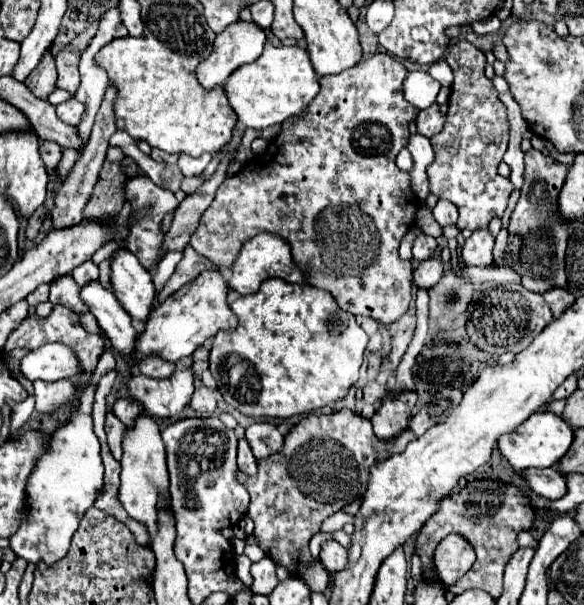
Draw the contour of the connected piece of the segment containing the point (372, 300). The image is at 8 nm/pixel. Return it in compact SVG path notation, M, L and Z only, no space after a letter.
M376 53L368 59L362 59L356 67L352 69L346 69L338 75L330 75L330 77L320 77L320 93L318 97L310 103L310 109L306 111L304 117L292 117L290 121L286 121L280 129L280 133L276 135L276 139L272 141L272 145L268 145L268 149L258 157L258 159L252 159L248 161L240 173L232 175L232 177L226 177L222 181L222 185L218 187L216 191L216 197L212 201L212 205L206 209L206 213L202 215L200 219L200 225L198 229L194 231L192 239L190 239L190 245L200 253L204 255L206 259L210 259L216 267L220 269L230 269L240 247L244 245L244 241L252 239L254 233L272 233L272 235L278 235L282 237L284 241L290 243L290 249L292 249L292 261L298 269L304 269L304 279L308 285L314 285L314 287L320 287L320 289L326 289L332 293L332 297L338 301L338 305L352 313L352 315L364 315L364 317L372 317L380 323L394 323L398 321L406 311L408 311L408 305L410 305L410 293L412 293L412 269L414 269L414 263L412 261L404 261L400 259L398 255L398 247L400 247L400 241L402 237L406 235L406 231L414 225L416 221L416 211L420 207L420 199L416 197L416 193L412 191L410 183L412 183L412 177L404 171L400 171L394 163L396 155L400 149L404 149L408 145L408 139L410 139L410 129L408 125L416 121L418 117L418 109L414 105L410 105L406 99L404 99L404 79L408 75L408 69L396 59L392 57L390 53Z

